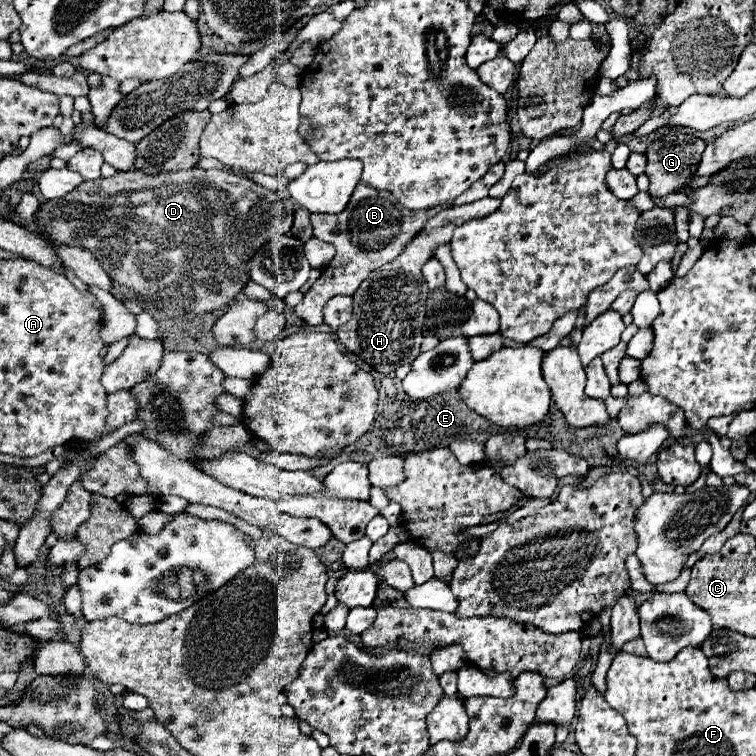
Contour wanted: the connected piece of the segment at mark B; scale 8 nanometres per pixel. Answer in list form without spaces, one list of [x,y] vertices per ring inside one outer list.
[[[359,183],[347,209],[337,215],[311,215],[313,235],[317,239],[329,241],[337,247],[337,253],[329,267],[321,271],[321,277],[305,293],[305,299],[295,307],[297,317],[309,325],[317,327],[323,323],[323,305],[333,295],[353,295],[363,279],[377,267],[393,261],[403,247],[423,229],[425,221],[439,213],[441,207],[431,207],[423,211],[405,209],[389,191],[377,191],[365,183]]]

